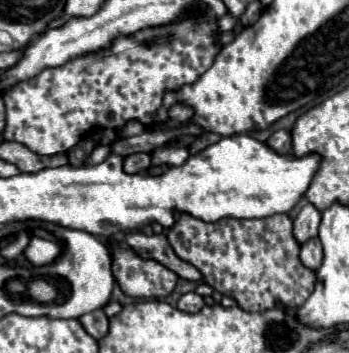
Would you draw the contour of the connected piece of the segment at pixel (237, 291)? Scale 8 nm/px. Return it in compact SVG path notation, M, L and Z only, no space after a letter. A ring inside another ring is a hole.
M181 215L179 221L171 227L167 239L179 259L201 271L203 283L223 295L233 297L239 307L245 307L245 311L265 311L275 303L285 307L301 307L313 291L315 273L301 267L301 261L297 259L299 243L293 239L291 227L293 221L289 215L271 215L263 219L221 219L217 223L205 223L201 219L193 219L191 215Z

